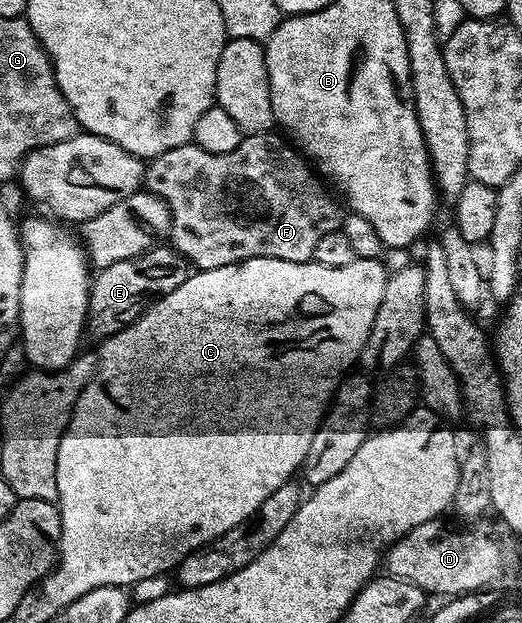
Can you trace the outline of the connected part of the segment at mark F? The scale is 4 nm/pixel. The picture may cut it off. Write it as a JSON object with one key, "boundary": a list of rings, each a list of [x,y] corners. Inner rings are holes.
{"boundary":[[[275,132],[248,134],[244,137],[241,144],[237,144],[237,148],[233,148],[233,152],[210,154],[202,150],[200,146],[188,144],[186,146],[178,146],[177,148],[169,148],[169,152],[159,154],[156,158],[152,158],[146,163],[146,189],[150,193],[156,194],[167,205],[171,213],[170,245],[174,246],[177,253],[182,254],[191,263],[192,267],[198,268],[200,271],[212,270],[213,268],[228,266],[234,262],[244,262],[250,258],[272,258],[273,260],[289,260],[290,262],[309,262],[315,257],[315,249],[319,241],[325,236],[329,236],[329,232],[340,229],[345,217],[344,211],[339,211],[340,203],[338,201],[335,203],[331,199],[332,191],[330,189],[327,191],[322,186],[324,183],[321,181],[320,175],[312,169],[308,159],[294,145],[288,144],[286,141],[284,142],[275,135]]]}

